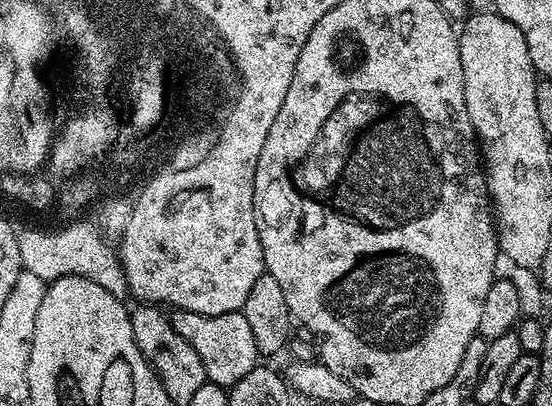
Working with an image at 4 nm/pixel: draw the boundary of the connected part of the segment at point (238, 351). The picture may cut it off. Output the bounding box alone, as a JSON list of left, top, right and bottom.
[170,309,258,388]

